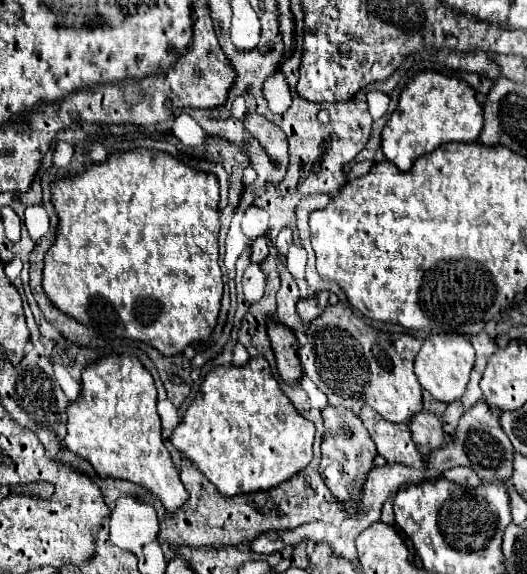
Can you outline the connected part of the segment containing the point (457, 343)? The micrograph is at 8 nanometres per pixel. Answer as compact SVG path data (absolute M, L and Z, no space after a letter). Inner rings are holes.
M429 334L415 358L415 376L427 392L431 392L437 400L449 404L453 400L461 400L461 396L465 394L473 362L475 350L465 334Z

